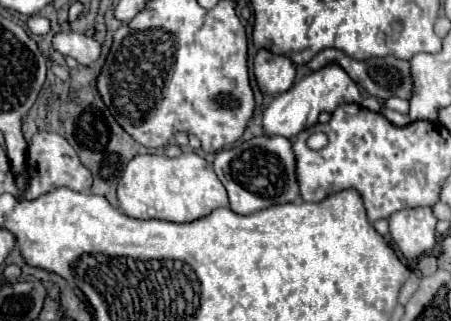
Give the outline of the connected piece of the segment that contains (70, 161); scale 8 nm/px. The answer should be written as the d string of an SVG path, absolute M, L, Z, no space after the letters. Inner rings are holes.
M37 133L33 135L27 151L27 171L29 171L29 187L27 201L35 201L43 193L49 193L59 187L69 187L79 193L87 193L91 189L91 171L81 163L75 149L57 133Z

